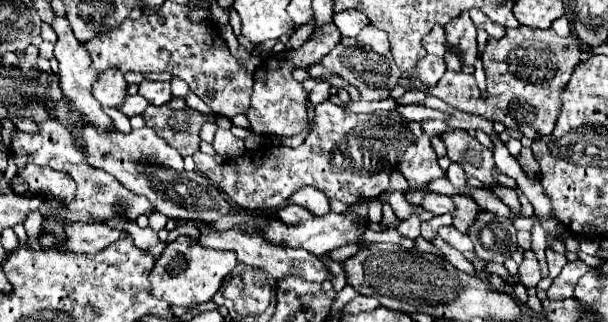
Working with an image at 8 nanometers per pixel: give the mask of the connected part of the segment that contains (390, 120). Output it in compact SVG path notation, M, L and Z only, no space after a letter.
M323 101L315 107L315 127L307 139L295 147L261 147L245 151L243 157L217 163L213 157L195 153L193 161L197 169L217 183L237 205L263 211L281 207L295 189L313 185L321 189L329 199L339 199L347 205L377 199L389 189L391 173L399 171L407 183L409 193L421 191L433 179L445 177L437 165L437 153L431 147L431 135L427 135L417 121L407 121L399 113L375 111L357 115L343 111L331 101Z

